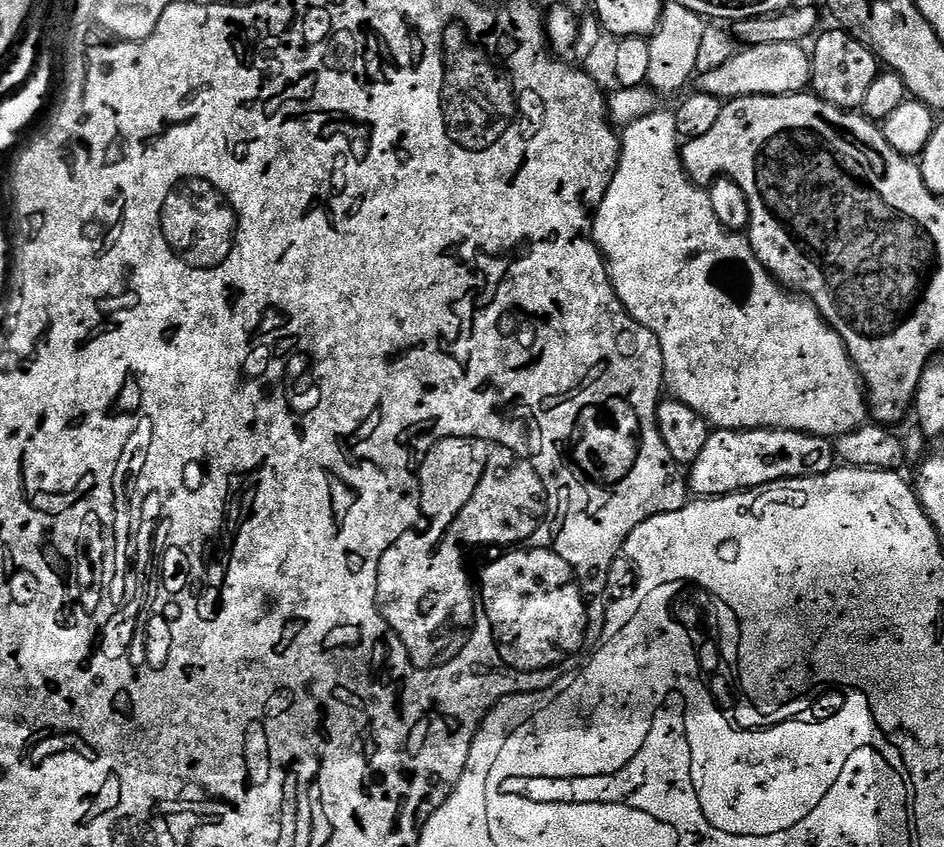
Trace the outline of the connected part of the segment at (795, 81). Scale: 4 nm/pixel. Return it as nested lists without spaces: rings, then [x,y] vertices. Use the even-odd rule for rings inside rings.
[[[799,43],[754,45],[737,51],[724,65],[699,73],[699,91],[727,102],[740,96],[795,96],[812,82],[812,57]]]

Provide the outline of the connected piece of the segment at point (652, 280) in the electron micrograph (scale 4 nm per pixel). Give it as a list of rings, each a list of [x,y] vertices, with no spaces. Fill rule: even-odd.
[[[657,110],[646,118],[627,125],[622,132],[620,162],[612,174],[612,181],[602,198],[600,207],[594,213],[591,237],[593,244],[600,249],[605,264],[608,265],[608,279],[612,281],[612,289],[620,299],[622,306],[646,330],[650,330],[658,338],[662,346],[664,359],[664,382],[675,399],[681,400],[690,410],[702,414],[709,425],[720,430],[783,430],[785,432],[806,432],[809,436],[837,438],[848,435],[856,428],[863,428],[870,416],[870,408],[866,403],[866,392],[862,381],[838,338],[830,325],[820,317],[820,312],[811,302],[797,298],[793,293],[777,284],[775,278],[768,273],[767,267],[752,251],[749,237],[744,234],[729,232],[714,214],[708,201],[707,191],[689,180],[684,173],[684,165],[680,162],[681,141],[676,135],[676,118],[671,111]]]

